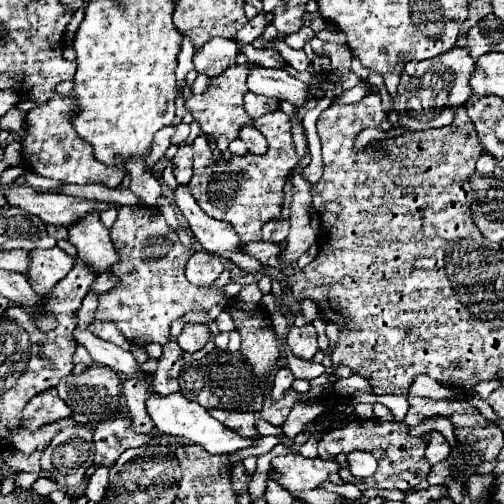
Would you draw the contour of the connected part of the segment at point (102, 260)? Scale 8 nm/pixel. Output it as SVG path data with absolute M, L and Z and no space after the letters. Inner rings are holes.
M86 218L86 222L78 222L78 226L72 226L68 232L68 240L78 248L78 258L96 274L110 272L112 266L120 262L120 256L100 218Z

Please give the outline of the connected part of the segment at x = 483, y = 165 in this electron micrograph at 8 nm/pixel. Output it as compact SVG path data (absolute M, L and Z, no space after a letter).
M482 154L482 156L480 156L480 160L476 162L476 172L478 172L478 174L482 174L482 176L490 176L490 174L492 174L492 170L494 170L494 166L496 166L494 158L490 158L490 156Z

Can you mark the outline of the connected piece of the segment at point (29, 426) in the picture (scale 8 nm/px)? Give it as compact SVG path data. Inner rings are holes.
M50 388L46 392L36 394L24 408L22 428L26 430L38 430L44 424L58 422L62 418L70 418L70 408L66 402L58 396L56 388Z

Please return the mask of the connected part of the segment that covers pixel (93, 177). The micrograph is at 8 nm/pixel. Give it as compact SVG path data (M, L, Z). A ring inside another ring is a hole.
M54 94L46 106L38 106L28 112L24 136L20 140L24 160L28 160L28 166L36 176L46 176L58 180L60 184L104 184L116 188L126 176L126 170L110 170L94 158L90 144L76 134L74 126L70 126L68 112L72 106L74 102L70 96Z

